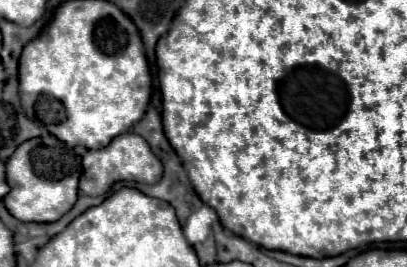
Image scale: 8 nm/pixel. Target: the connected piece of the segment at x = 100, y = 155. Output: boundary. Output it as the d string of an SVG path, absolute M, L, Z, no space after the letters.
M125 132L125 134L117 136L107 148L85 152L81 164L83 164L83 172L79 178L79 188L87 196L105 196L109 192L109 188L119 180L155 184L163 174L163 166L153 156L145 138L141 138L139 134L133 134L133 132Z

